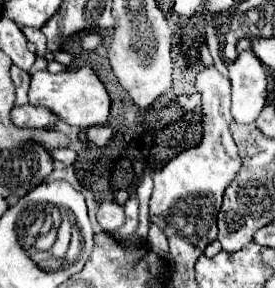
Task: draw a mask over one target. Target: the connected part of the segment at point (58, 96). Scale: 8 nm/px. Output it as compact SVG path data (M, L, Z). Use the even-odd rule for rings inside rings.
M79 67L63 73L33 73L29 87L29 103L51 109L67 126L77 127L78 132L93 125L105 125L111 113L111 97L91 67Z

